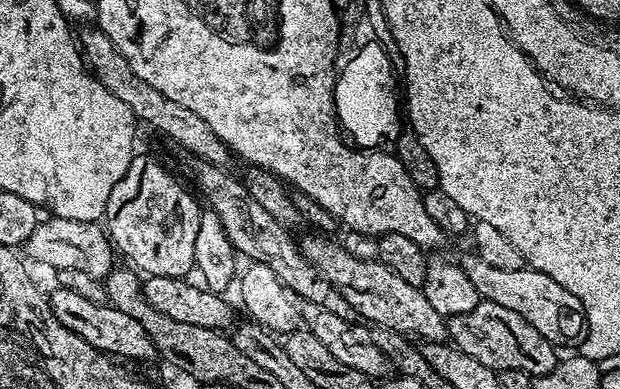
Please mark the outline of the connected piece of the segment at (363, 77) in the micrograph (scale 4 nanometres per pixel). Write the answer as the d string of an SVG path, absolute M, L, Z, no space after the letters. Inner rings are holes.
M376 40L368 41L360 48L358 54L349 57L344 68L339 71L335 86L336 116L341 129L353 138L357 147L364 150L372 150L379 147L382 141L394 142L402 131L402 110L398 108L400 90L398 87L398 76L394 74L391 55L385 51L383 45Z

